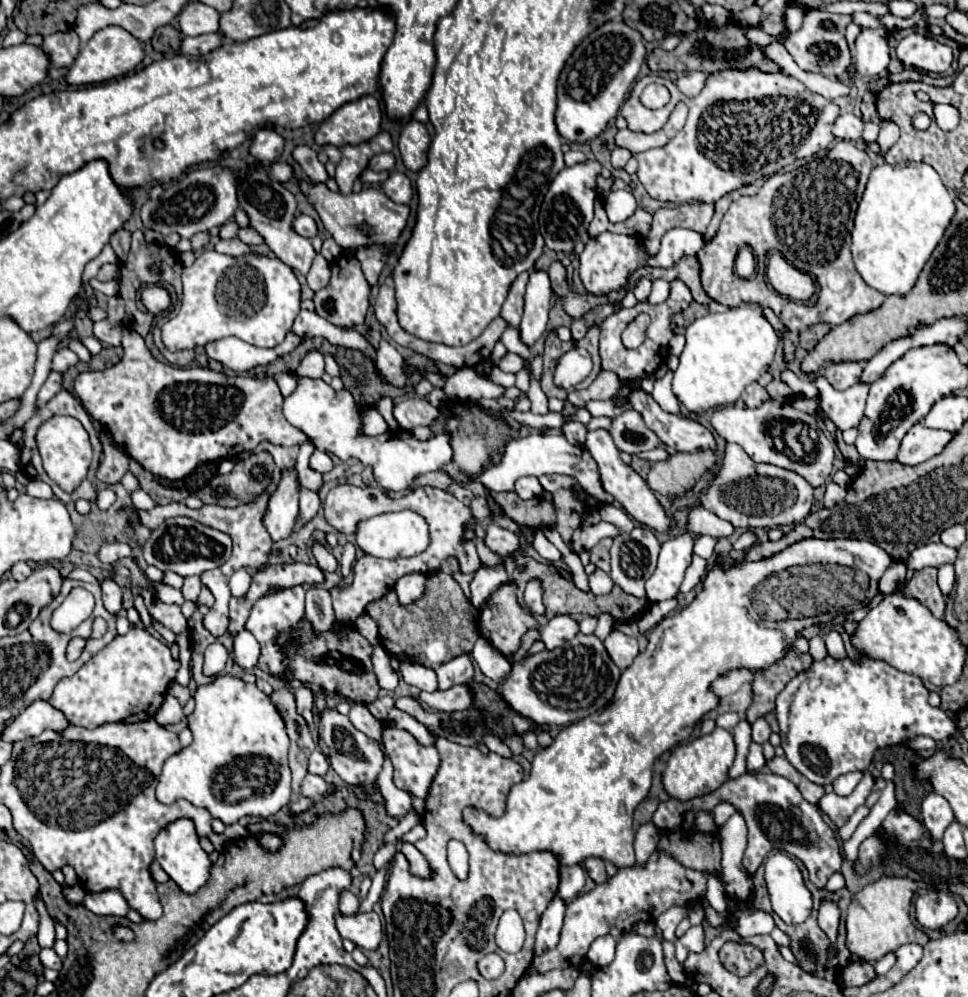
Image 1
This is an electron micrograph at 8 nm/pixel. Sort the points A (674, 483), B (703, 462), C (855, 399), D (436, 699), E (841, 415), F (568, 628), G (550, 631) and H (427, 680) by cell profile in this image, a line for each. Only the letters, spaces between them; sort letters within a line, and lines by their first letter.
A B
C E
D
F G
H

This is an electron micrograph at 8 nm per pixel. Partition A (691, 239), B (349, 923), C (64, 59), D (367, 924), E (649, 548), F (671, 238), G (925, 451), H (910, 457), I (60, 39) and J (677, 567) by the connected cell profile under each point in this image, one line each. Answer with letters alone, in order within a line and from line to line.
A F
B D
C I
E
G H
J

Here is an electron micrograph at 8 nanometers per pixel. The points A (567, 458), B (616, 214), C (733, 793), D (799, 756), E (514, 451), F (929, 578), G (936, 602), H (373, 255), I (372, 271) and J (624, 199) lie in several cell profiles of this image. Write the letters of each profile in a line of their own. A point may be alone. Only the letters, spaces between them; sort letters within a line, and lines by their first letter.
A E
B J
C
D
F G
H I

